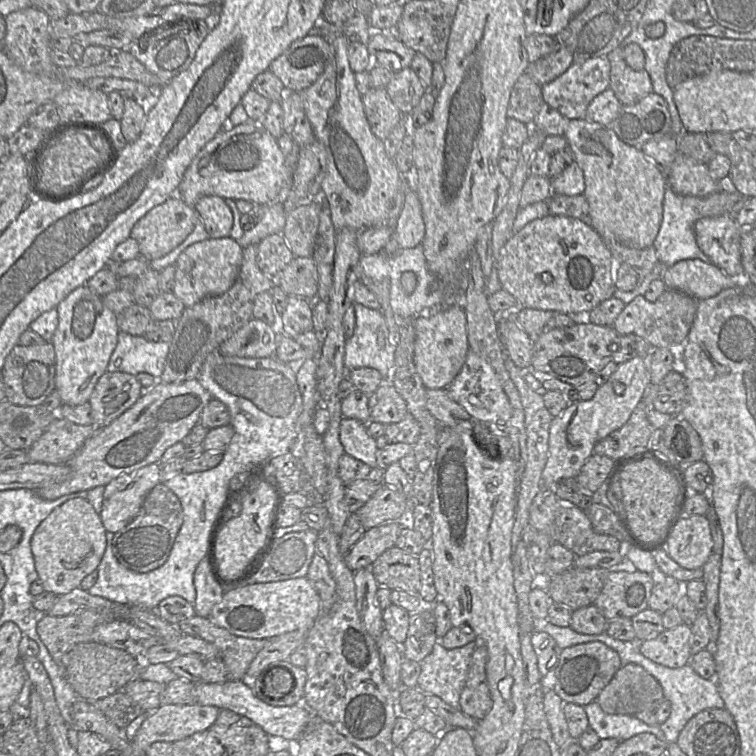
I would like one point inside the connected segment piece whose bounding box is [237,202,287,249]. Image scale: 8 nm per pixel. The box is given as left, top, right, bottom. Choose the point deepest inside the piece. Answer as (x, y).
(273, 221)

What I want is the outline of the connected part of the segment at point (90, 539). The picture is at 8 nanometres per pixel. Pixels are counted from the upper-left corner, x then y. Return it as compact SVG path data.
M76 497L55 508L35 530L31 550L35 568L44 591L57 596L79 588L82 580L97 571L106 550L106 529L93 505L85 498Z

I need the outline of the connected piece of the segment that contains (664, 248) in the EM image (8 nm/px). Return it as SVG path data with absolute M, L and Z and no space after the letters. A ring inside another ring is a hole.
M667 185L664 193L663 200L663 217L660 229L654 240L653 246L656 249L656 255L659 260L654 266L653 270L644 278L643 282L634 290L625 292L616 289L613 296L620 299L624 304L628 304L635 297L644 295L649 287L649 284L655 279L662 279L666 269L678 261L686 259L700 259L705 263L711 262L709 257L706 256L699 248L695 232L694 225L696 221L703 217L720 216L725 213L730 213L733 205L742 198L742 194L731 194L722 189L712 194L697 197L691 195L679 195L676 194L671 187Z

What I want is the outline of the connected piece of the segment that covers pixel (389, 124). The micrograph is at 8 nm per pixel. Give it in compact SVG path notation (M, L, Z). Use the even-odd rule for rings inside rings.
M370 87L362 95L362 102L372 133L383 141L404 120L403 114L390 99L386 88Z

